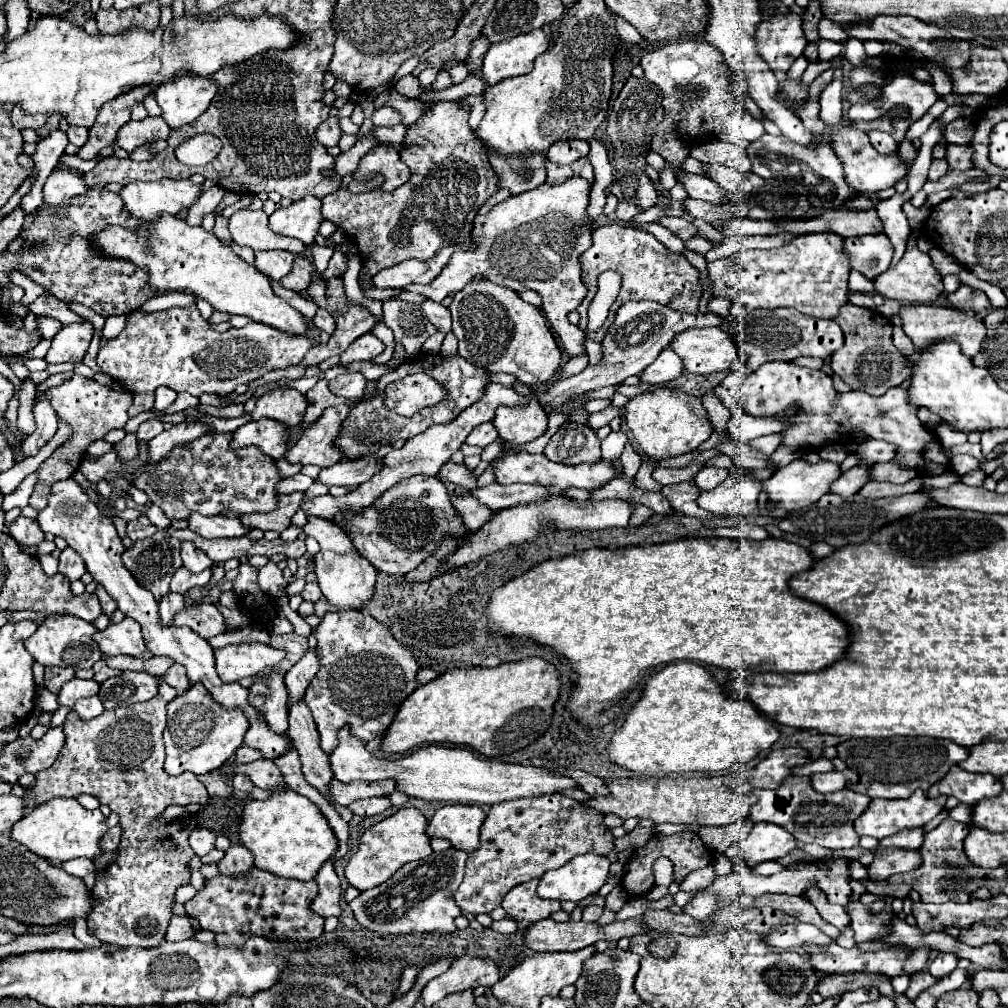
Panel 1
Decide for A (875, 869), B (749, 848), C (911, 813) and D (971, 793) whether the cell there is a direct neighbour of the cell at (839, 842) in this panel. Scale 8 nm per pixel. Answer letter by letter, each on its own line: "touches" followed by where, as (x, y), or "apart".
A: apart
B: touches (781, 827)
C: touches (859, 816)
D: apart

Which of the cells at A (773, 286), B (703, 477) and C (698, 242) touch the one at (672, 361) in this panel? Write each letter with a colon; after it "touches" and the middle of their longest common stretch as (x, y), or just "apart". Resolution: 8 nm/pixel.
A: apart
B: apart
C: apart

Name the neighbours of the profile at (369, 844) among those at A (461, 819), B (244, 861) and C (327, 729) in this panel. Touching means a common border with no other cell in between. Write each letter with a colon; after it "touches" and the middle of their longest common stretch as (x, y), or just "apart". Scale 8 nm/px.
A: touches (426, 831)
B: apart
C: apart

